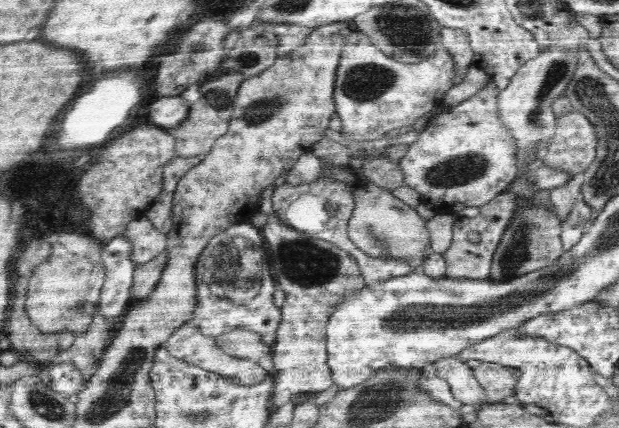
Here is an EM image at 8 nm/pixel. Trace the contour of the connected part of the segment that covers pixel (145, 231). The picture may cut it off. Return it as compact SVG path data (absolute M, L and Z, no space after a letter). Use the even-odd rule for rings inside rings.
M146 215L131 221L124 231L124 236L128 236L132 242L130 258L137 264L146 263L166 250L167 234L158 231Z

